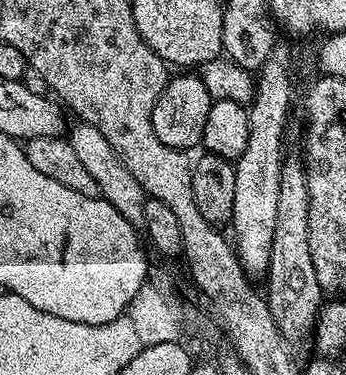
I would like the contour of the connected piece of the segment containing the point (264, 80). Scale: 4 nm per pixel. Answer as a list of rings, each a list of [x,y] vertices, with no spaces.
[[[277,40],[274,48],[270,48],[266,64],[262,64],[255,75],[258,93],[248,106],[250,140],[246,140],[246,152],[234,162],[234,212],[230,229],[236,233],[236,255],[240,257],[245,274],[252,280],[263,279],[268,273],[274,224],[278,221],[278,184],[286,157],[284,129],[288,126],[288,105],[292,102],[292,50],[287,44],[287,41]]]

